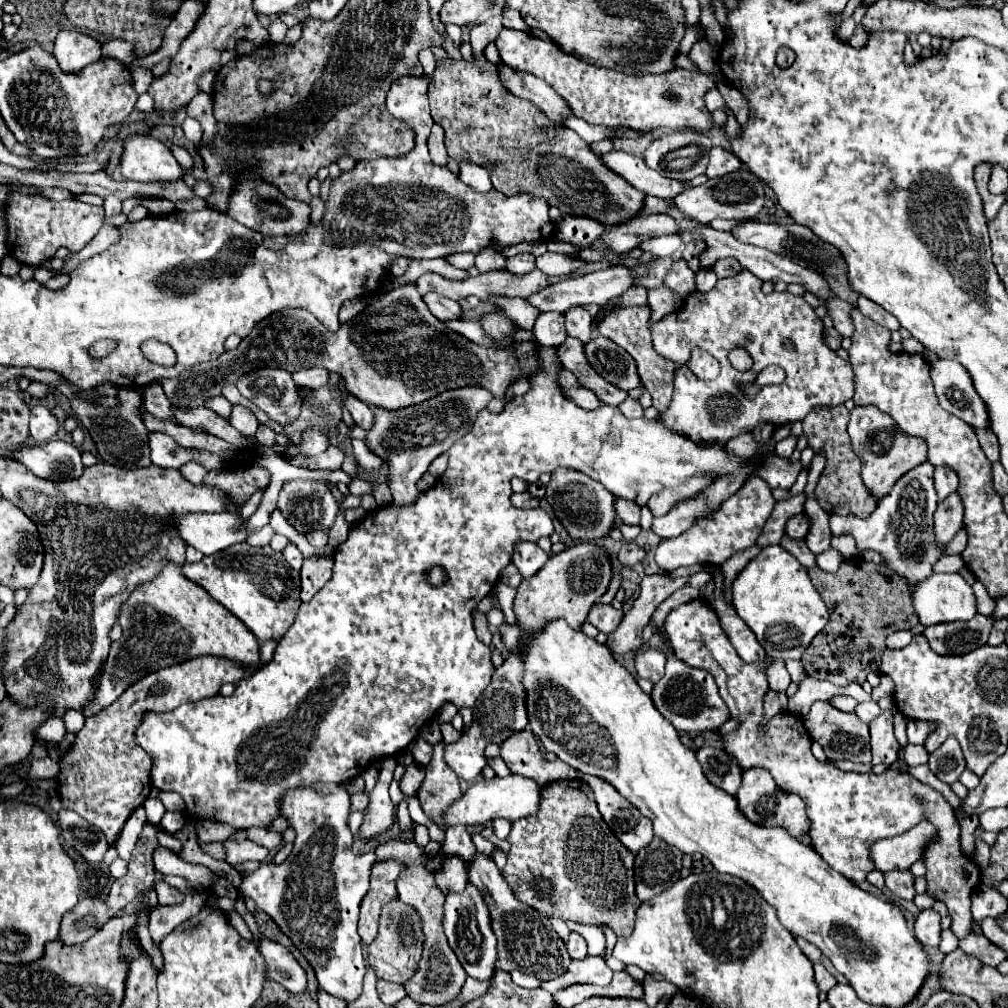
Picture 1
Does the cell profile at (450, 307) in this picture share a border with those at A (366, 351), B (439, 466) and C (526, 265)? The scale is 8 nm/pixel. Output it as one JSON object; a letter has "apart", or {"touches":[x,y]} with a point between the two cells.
{"A":{"touches":[430,310]},"B":"apart","C":"apart"}

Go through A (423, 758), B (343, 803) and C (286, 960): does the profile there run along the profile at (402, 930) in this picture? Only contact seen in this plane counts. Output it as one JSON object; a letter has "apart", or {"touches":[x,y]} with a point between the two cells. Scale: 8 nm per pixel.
{"A":"apart","B":{"touches":[365,960]},"C":"apart"}

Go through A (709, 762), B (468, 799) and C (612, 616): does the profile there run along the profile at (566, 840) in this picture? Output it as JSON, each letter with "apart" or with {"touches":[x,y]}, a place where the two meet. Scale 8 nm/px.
{"A":"apart","B":{"touches":[538,808]},"C":"apart"}

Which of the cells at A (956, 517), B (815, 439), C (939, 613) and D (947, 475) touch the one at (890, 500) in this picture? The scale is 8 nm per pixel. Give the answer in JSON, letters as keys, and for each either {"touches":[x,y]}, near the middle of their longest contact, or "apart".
{"A":{"touches":[934,527]},"B":{"touches":[855,515]},"C":{"touches":[922,581]},"D":{"touches":[934,485]}}

